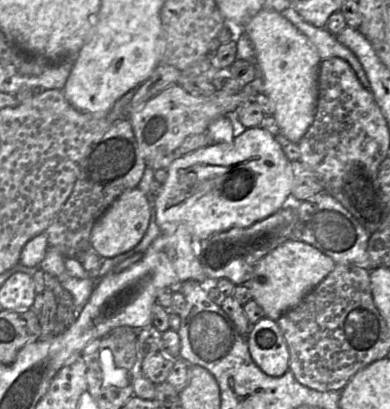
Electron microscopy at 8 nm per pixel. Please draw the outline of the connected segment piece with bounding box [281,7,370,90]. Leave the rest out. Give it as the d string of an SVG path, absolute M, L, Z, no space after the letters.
M293 7L285 9L281 14L308 38L322 60L343 59L351 66L363 87L370 90L369 80L358 58L350 49L337 41L335 35L326 28L317 28L306 22Z

